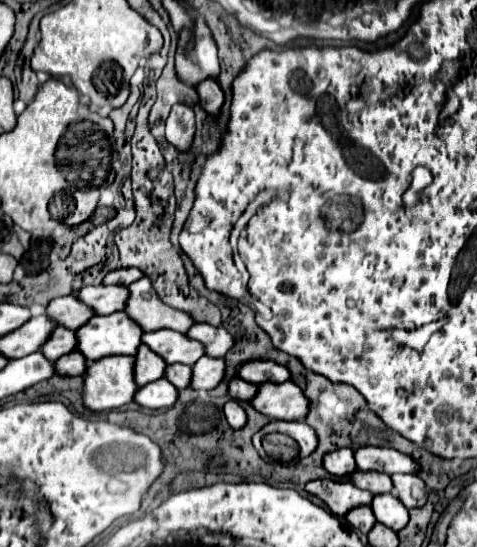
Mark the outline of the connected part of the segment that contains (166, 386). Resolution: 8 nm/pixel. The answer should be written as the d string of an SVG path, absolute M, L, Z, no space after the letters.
M154 380L142 388L138 388L138 392L134 394L134 402L138 402L144 408L168 408L176 402L178 390L166 380Z

